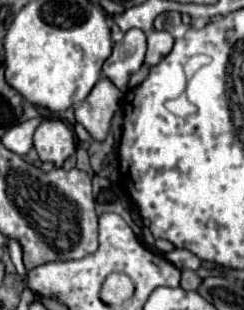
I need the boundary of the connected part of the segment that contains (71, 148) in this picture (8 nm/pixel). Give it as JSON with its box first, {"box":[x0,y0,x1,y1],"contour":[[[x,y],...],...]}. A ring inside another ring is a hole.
{"box":[34,119,76,167],"contour":[[[44,119],[34,133],[34,147],[42,163],[50,161],[54,167],[62,167],[76,151],[74,131],[60,119]]]}

